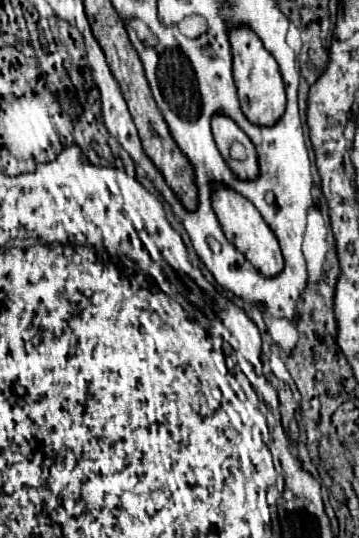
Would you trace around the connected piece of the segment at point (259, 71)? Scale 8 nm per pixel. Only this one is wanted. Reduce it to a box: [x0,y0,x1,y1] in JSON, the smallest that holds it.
[229,25,285,125]

